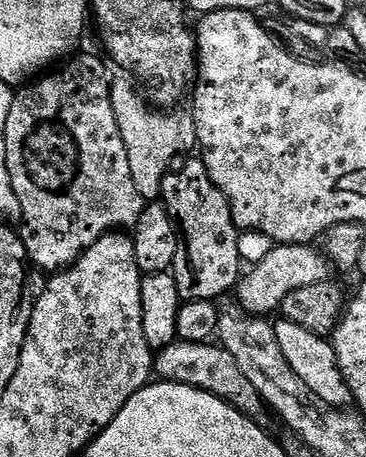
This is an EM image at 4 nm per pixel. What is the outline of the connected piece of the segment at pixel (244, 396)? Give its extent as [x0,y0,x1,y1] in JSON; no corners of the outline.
[154,340,272,427]

